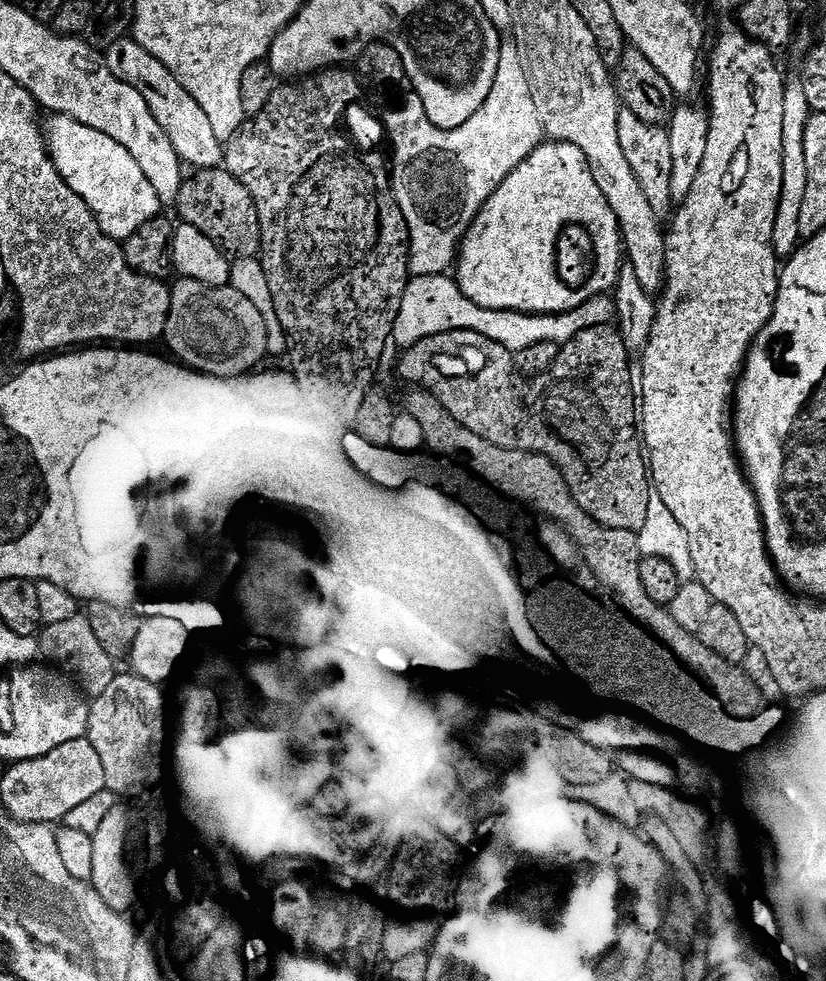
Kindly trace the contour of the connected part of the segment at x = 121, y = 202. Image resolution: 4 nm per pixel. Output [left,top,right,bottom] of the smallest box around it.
[47,114,162,242]

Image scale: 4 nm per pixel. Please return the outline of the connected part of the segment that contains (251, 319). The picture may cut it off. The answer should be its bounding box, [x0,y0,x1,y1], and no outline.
[162,278,266,357]

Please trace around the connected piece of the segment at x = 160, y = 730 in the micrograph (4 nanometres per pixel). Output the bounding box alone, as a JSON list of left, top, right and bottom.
[86,674,164,798]

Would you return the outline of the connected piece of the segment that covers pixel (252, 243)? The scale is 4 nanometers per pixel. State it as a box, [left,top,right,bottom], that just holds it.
[174,166,260,254]

